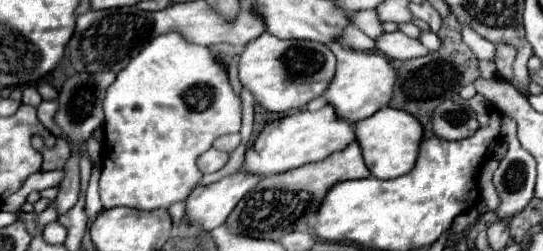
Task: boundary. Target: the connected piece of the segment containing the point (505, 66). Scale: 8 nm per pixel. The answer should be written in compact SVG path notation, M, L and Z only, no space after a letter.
M496 44L495 63L497 66L497 73L504 80L509 81L513 79L513 63L515 61L517 50L507 44Z

